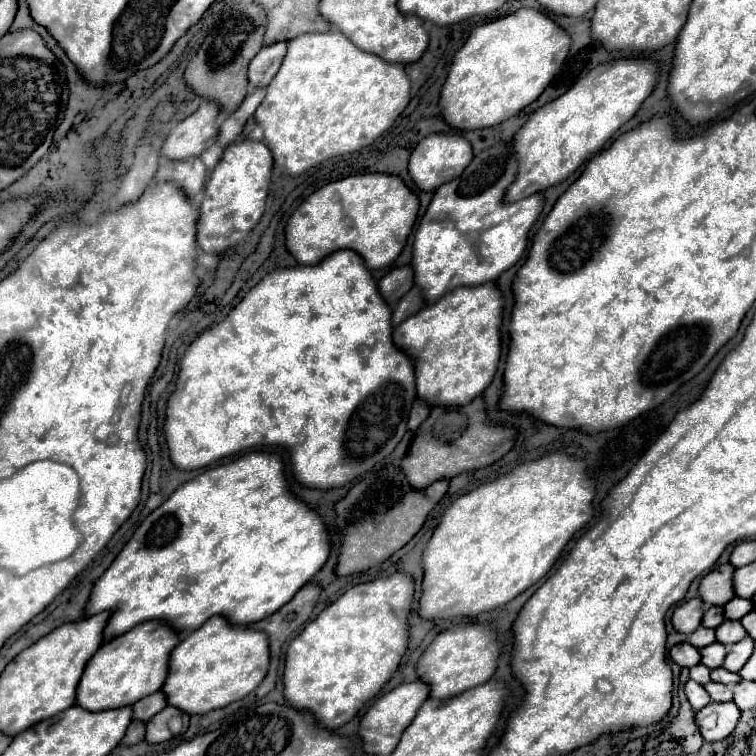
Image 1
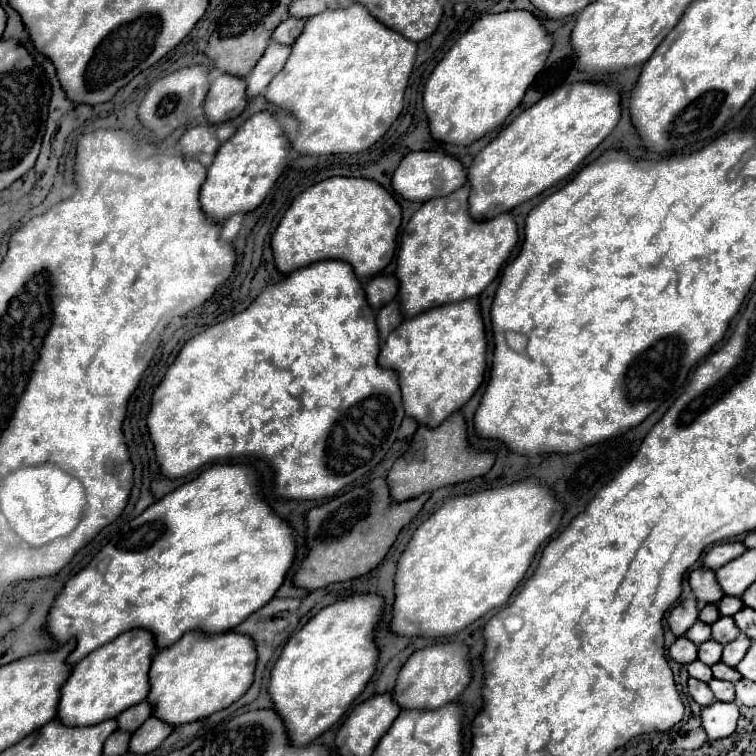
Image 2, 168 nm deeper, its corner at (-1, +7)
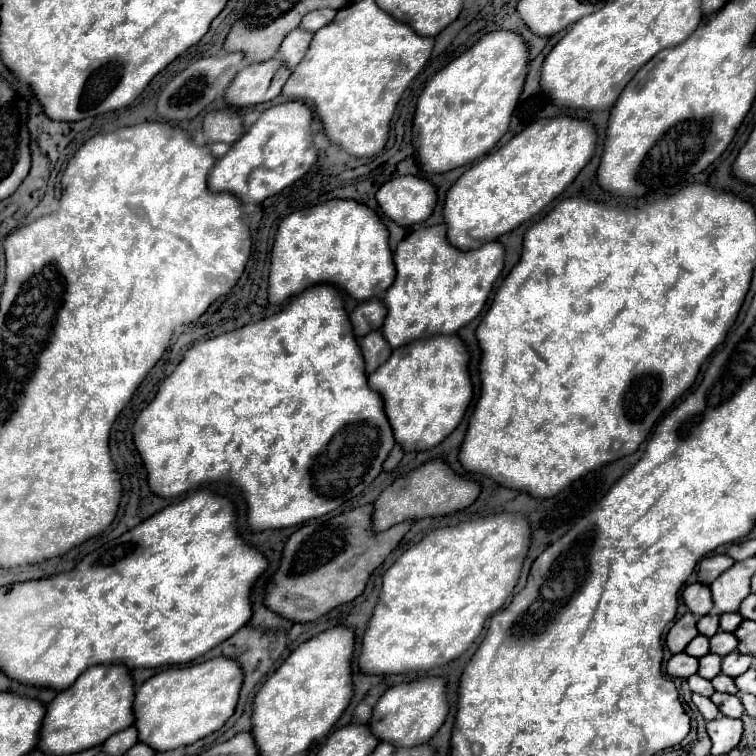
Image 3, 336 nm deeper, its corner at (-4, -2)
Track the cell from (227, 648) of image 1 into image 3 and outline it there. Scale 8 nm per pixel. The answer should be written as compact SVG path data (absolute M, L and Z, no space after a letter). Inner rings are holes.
M212 658L194 666L168 668L146 680L134 698L134 726L140 742L156 752L194 744L224 726L234 714L242 688L242 670L230 658Z

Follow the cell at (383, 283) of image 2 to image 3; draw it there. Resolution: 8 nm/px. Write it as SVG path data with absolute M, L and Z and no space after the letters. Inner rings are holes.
M372 298L368 302L362 302L354 308L354 312L350 314L350 322L354 326L354 336L362 338L364 334L382 328L386 316L386 308L382 304L382 300Z

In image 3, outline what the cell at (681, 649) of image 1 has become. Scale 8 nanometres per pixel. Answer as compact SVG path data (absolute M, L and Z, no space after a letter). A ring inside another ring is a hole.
M680 652L680 654L674 654L670 660L668 660L668 666L666 666L666 672L668 676L672 678L690 678L692 674L698 672L698 660L688 656L686 652Z

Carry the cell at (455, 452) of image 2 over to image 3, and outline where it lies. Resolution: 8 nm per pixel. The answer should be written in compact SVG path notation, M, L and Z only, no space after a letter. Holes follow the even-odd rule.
M440 458L422 464L420 468L396 478L388 488L382 490L378 500L374 502L372 512L372 532L384 532L394 524L406 520L422 520L422 518L436 518L448 516L452 512L468 508L480 494L480 484L472 480L464 480L456 476Z

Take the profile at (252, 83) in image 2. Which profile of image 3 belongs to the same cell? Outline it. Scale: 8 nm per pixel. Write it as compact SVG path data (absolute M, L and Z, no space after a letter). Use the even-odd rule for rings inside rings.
M298 26L298 30L292 30L292 32L284 38L284 42L282 42L280 50L278 50L278 56L280 56L284 62L288 62L290 68L294 68L294 66L304 58L306 50L308 50L308 46L310 46L310 42L312 42L312 36L314 36L312 32L308 32L308 30L304 30L304 28Z

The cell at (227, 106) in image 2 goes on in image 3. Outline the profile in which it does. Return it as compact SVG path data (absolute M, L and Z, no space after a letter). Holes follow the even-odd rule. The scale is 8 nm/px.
M278 56L256 64L246 64L228 86L224 100L232 108L248 108L274 100L282 92L282 86L290 74L292 68L288 68Z

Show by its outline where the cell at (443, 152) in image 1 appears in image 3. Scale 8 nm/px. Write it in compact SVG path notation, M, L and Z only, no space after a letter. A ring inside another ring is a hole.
M400 176L386 182L376 192L378 208L398 226L424 222L436 204L436 190L430 182L416 176Z

